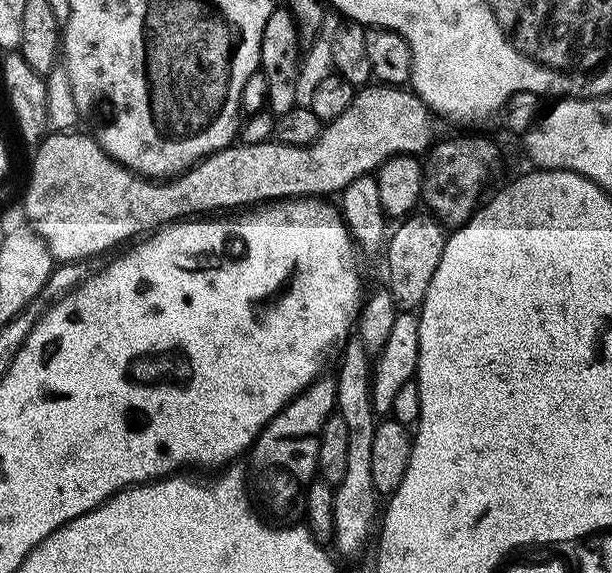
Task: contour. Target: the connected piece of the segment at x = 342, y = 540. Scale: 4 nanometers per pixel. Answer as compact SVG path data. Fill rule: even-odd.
M350 337L345 340L343 344L343 350L340 352L341 355L341 364L337 367L337 389L335 389L336 396L336 410L343 417L343 421L347 424L347 429L349 432L347 433L347 473L343 473L343 481L339 481L335 485L335 490L333 492L333 503L334 503L334 531L333 538L331 540L332 546L337 546L336 554L338 556L341 555L357 555L361 550L365 547L365 542L369 539L369 530L374 530L375 527L375 519L373 523L373 517L378 516L379 507L377 511L377 502L379 502L379 496L377 494L377 490L375 489L375 485L371 481L371 440L375 437L375 429L377 428L379 419L373 410L373 402L371 401L371 393L373 392L373 374L371 368L371 352L368 347L366 347L365 342L362 341L358 337Z

